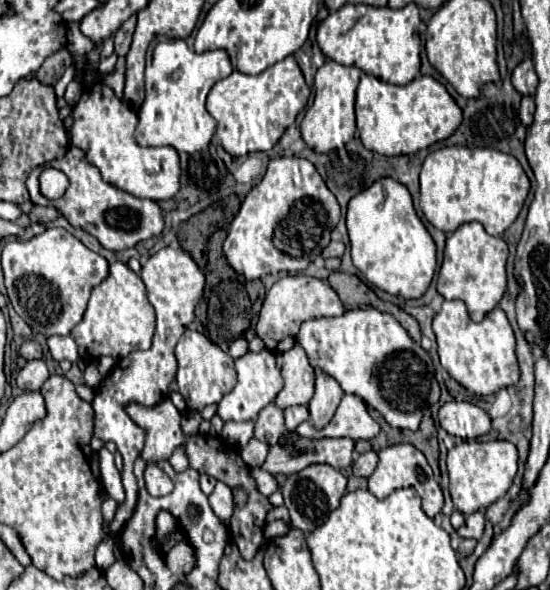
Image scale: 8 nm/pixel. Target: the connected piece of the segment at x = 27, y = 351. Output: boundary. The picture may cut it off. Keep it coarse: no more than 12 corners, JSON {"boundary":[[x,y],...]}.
{"boundary":[[25,341],[19,349],[21,357],[41,359],[41,345]]}

